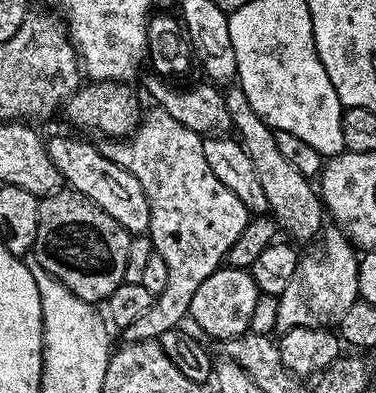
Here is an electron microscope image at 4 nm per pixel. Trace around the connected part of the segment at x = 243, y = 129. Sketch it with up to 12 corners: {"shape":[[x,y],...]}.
{"shape":[[234,85],[232,128],[264,189],[269,214],[291,240],[324,230],[311,176],[280,153],[274,131]]}

